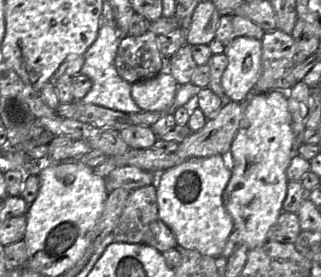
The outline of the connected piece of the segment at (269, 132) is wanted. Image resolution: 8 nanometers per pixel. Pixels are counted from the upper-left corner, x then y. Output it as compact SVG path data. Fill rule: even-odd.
M270 90L249 99L229 151L233 169L223 192L223 202L240 245L250 250L268 241L269 229L283 212L289 182L286 172L291 158L296 155L286 92Z

